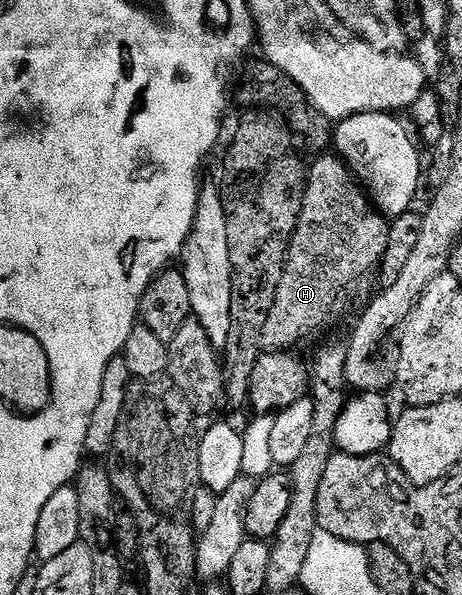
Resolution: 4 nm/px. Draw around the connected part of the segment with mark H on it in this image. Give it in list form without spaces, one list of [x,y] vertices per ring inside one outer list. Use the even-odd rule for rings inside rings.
[[[320,153],[306,171],[306,186],[302,213],[288,249],[282,281],[278,285],[278,294],[270,309],[266,329],[262,332],[262,341],[270,351],[287,351],[295,348],[295,343],[316,335],[335,315],[344,311],[348,298],[360,291],[368,283],[368,278],[380,270],[380,262],[386,253],[386,237],[389,220],[376,210],[367,190],[359,179],[352,174],[348,164],[335,153]]]

